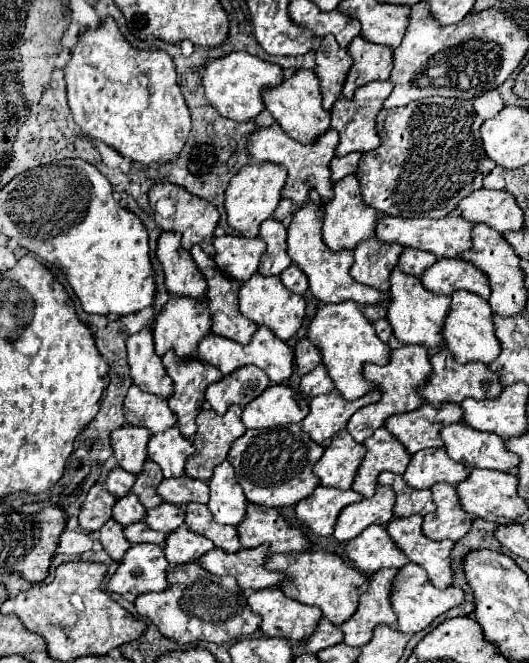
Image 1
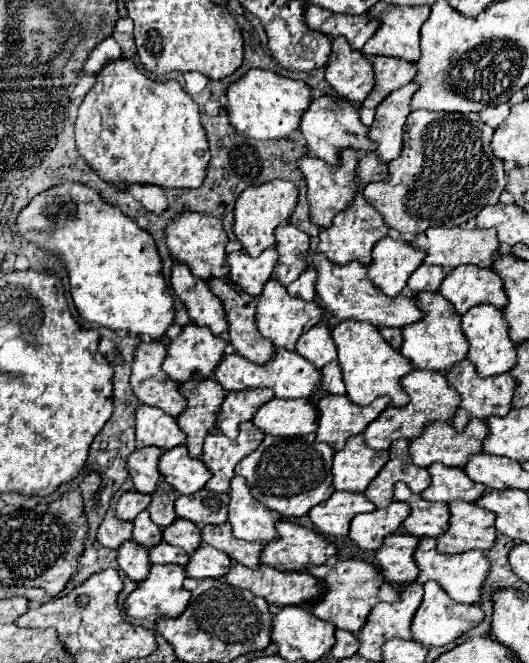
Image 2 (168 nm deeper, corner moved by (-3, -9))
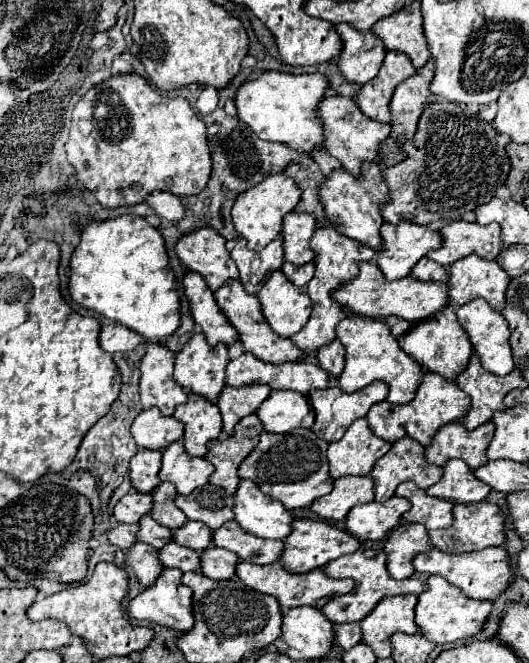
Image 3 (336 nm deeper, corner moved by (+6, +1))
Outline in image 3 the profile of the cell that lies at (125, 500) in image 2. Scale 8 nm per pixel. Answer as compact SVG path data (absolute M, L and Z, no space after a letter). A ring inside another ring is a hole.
M131 490L127 496L123 496L115 506L115 520L123 524L139 524L139 518L143 514L151 514L153 498L151 494L141 494L137 490Z

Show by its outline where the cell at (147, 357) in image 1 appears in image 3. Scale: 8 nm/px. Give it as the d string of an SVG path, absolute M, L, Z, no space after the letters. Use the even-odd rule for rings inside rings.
M147 344L147 354L141 360L139 394L145 408L159 408L163 416L171 416L175 408L187 402L183 386L173 378L175 354L161 344Z

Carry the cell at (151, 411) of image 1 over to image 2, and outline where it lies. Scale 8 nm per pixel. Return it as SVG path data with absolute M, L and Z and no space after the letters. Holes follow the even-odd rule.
M140 404L136 408L136 442L140 446L158 446L170 450L186 442L176 418L168 416L156 406Z

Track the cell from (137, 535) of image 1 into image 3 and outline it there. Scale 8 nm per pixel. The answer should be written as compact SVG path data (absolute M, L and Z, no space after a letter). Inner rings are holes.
M175 542L159 550L159 560L165 568L179 568L181 572L201 572L201 554L197 550L179 546Z

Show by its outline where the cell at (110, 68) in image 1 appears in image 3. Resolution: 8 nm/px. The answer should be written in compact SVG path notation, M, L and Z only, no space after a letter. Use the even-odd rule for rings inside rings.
M123 74L91 88L75 106L67 160L103 208L133 206L155 192L195 196L211 176L211 152L201 118L183 98L167 98L139 74Z

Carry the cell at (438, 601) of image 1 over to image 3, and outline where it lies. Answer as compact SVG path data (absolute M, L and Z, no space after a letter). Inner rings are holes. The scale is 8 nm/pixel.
M429 576L427 586L429 588L419 596L419 602L415 608L415 622L421 628L421 634L425 638L437 644L445 644L445 642L455 642L455 640L467 640L483 630L493 610L491 602L467 598L459 588L451 586L441 576Z

